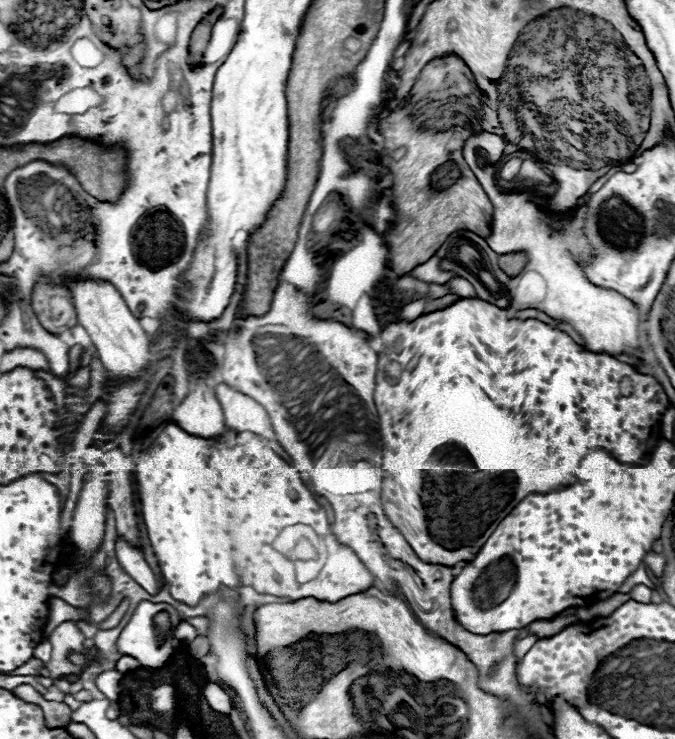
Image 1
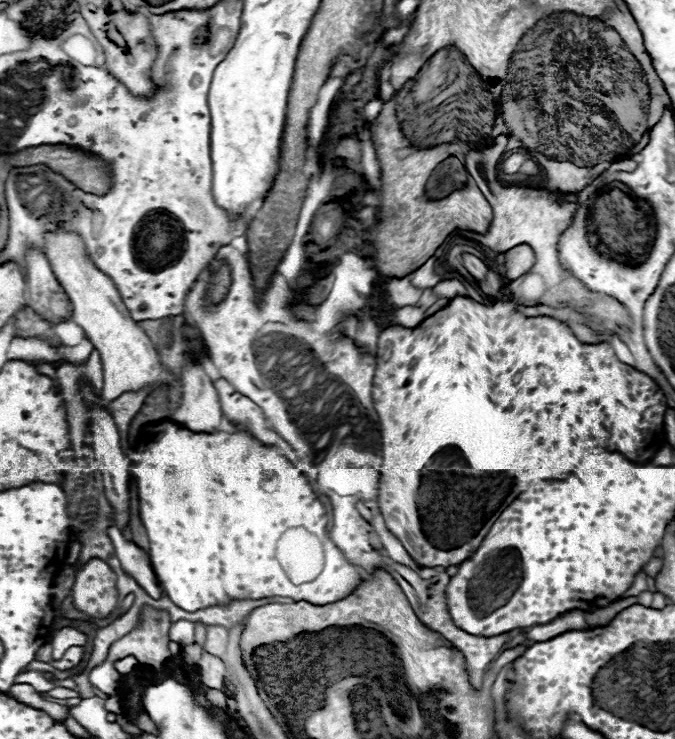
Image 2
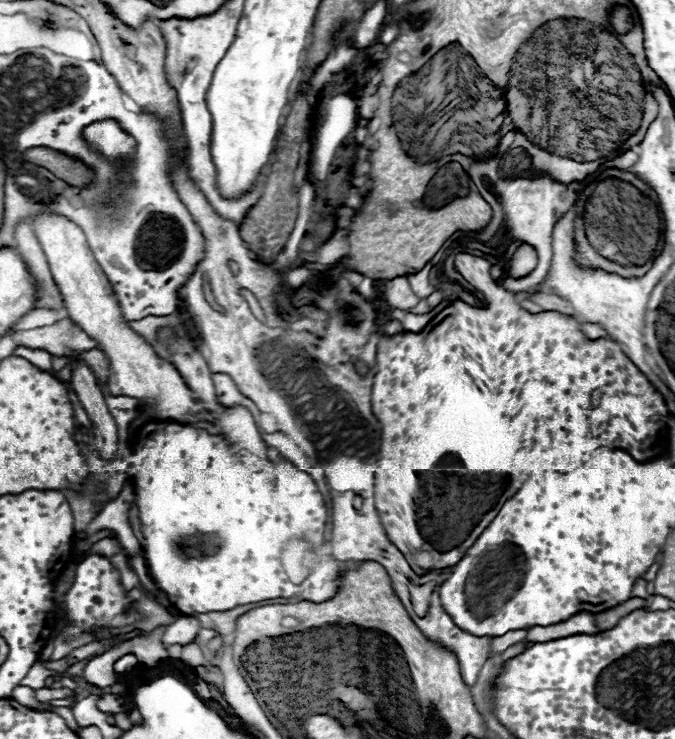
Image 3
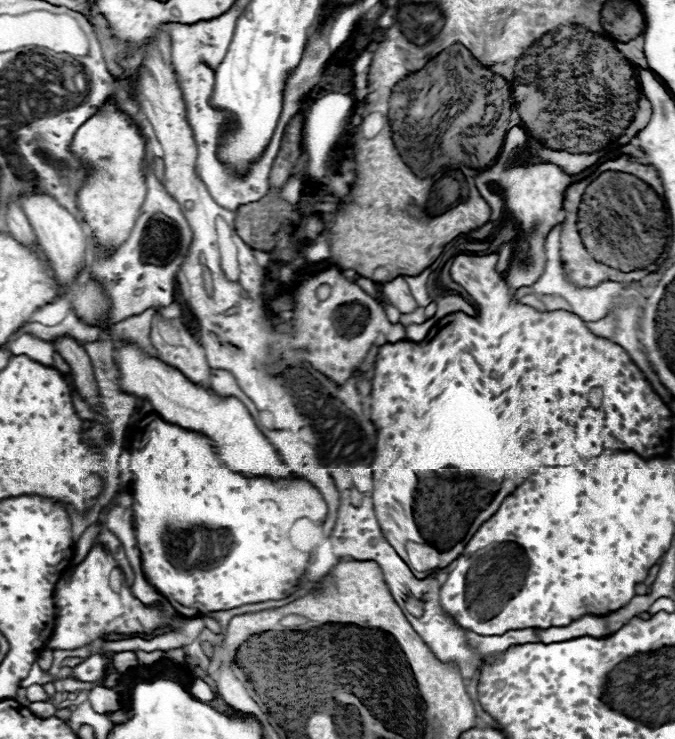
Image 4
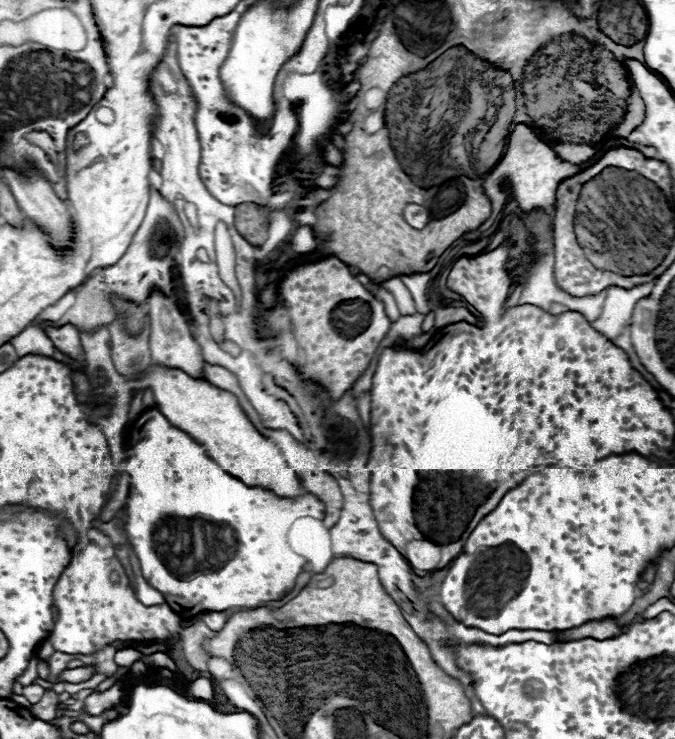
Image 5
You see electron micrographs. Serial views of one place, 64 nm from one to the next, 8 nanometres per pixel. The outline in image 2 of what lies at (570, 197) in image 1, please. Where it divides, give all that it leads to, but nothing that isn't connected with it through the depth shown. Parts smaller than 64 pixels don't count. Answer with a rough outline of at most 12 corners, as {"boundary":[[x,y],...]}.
{"boundary":[[529,149],[548,186],[580,192],[609,168],[601,162],[586,168],[556,162]]}

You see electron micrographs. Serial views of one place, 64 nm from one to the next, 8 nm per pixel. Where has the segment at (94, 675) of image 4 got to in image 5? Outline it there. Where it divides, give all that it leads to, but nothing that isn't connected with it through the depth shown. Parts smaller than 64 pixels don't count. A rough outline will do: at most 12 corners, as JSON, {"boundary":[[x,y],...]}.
{"boundary":[[74,668],[58,674],[58,682],[92,678],[92,668]]}

